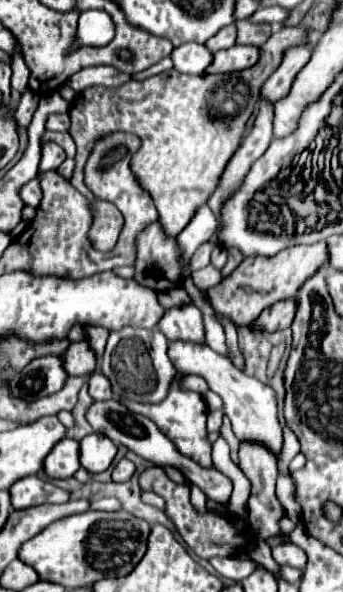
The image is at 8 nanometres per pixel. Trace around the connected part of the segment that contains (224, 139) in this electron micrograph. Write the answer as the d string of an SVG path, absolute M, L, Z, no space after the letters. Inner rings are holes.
M298 27L278 29L270 37L270 41L262 45L258 63L250 69L240 71L240 81L248 85L250 97L246 97L244 85L238 85L238 81L222 81L222 75L208 75L208 77L182 75L176 69L170 69L166 73L154 75L144 81L130 79L128 83L116 89L90 87L78 93L70 109L70 119L72 119L70 135L78 147L76 169L70 183L92 202L94 219L90 229L90 241L96 249L110 251L116 245L124 219L114 204L96 199L90 189L84 185L84 165L90 151L94 149L94 143L114 131L134 133L136 137L140 137L140 149L132 155L130 169L136 175L142 189L150 193L158 209L158 223L162 225L166 237L178 237L178 233L190 223L198 207L202 207L214 193L214 185L218 185L226 161L230 161L230 155L235 153L241 144L247 121L259 100L260 87L280 65L284 47L290 47L292 43L298 45L296 43L298 33L304 31ZM206 99L208 99L208 113L206 113ZM210 115L214 119L234 117L234 121L226 125L226 121L210 121Z

